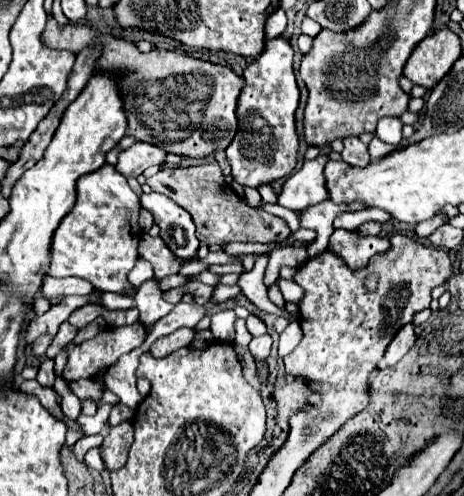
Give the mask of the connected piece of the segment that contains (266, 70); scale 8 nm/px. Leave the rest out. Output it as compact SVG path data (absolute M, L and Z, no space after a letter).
M277 37L265 43L263 53L245 69L245 87L239 97L239 129L225 149L233 179L243 187L259 189L289 175L297 165L299 135L295 129L295 111L299 107L299 87L293 70L294 51L287 39Z

